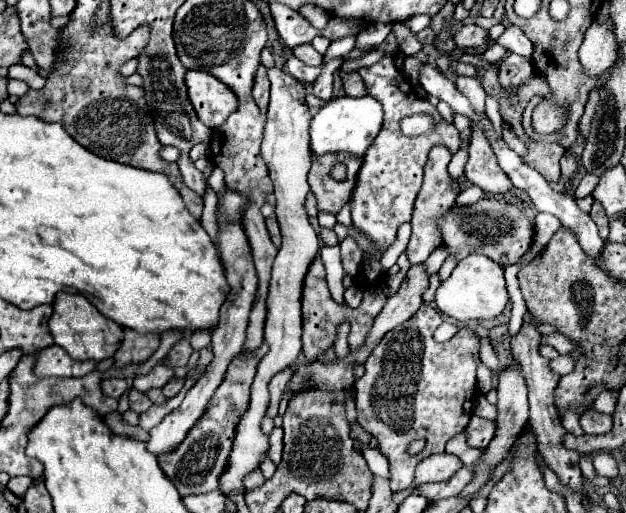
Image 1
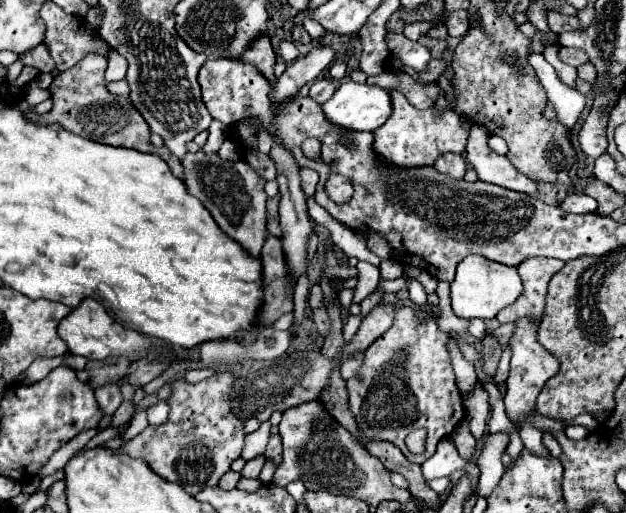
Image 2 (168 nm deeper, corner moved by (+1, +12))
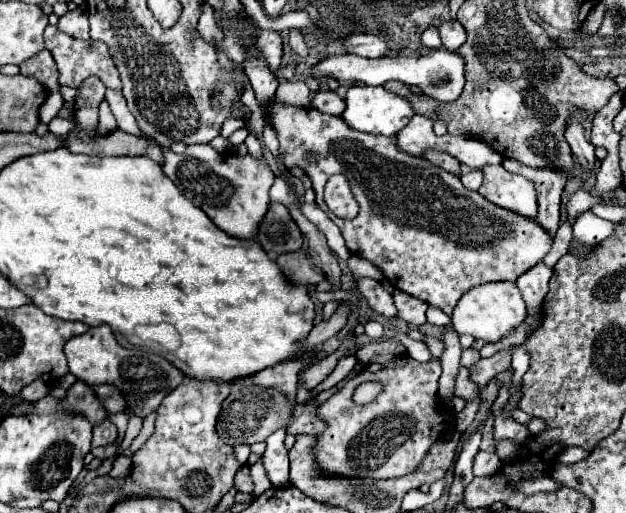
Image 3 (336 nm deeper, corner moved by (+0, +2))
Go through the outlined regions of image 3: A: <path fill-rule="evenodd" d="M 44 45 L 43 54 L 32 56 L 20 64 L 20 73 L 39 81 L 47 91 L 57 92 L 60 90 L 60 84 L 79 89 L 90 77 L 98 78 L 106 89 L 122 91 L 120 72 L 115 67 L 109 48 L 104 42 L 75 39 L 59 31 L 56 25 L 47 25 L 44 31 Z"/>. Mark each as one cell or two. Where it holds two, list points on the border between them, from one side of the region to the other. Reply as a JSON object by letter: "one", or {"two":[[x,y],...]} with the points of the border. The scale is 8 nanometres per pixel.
{"A":{"two":[[45,51],[47,50],[54,60],[59,84]]}}

